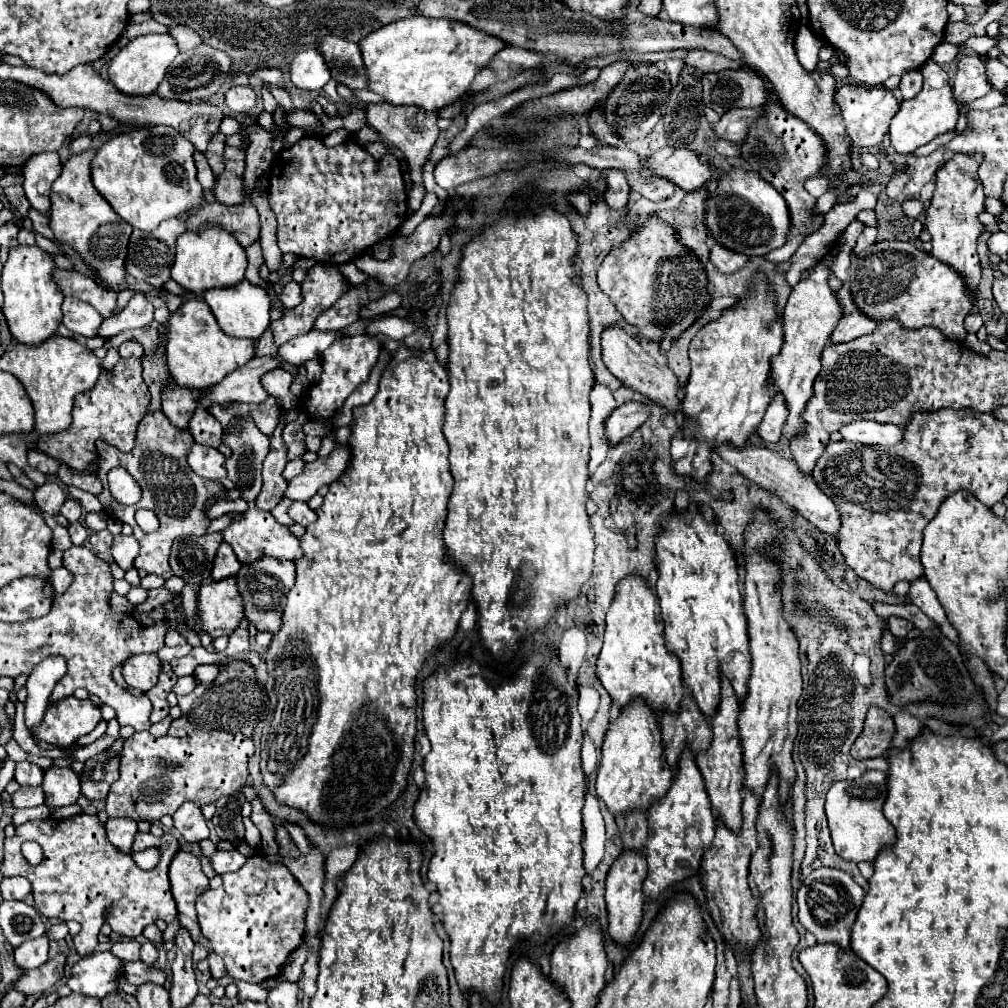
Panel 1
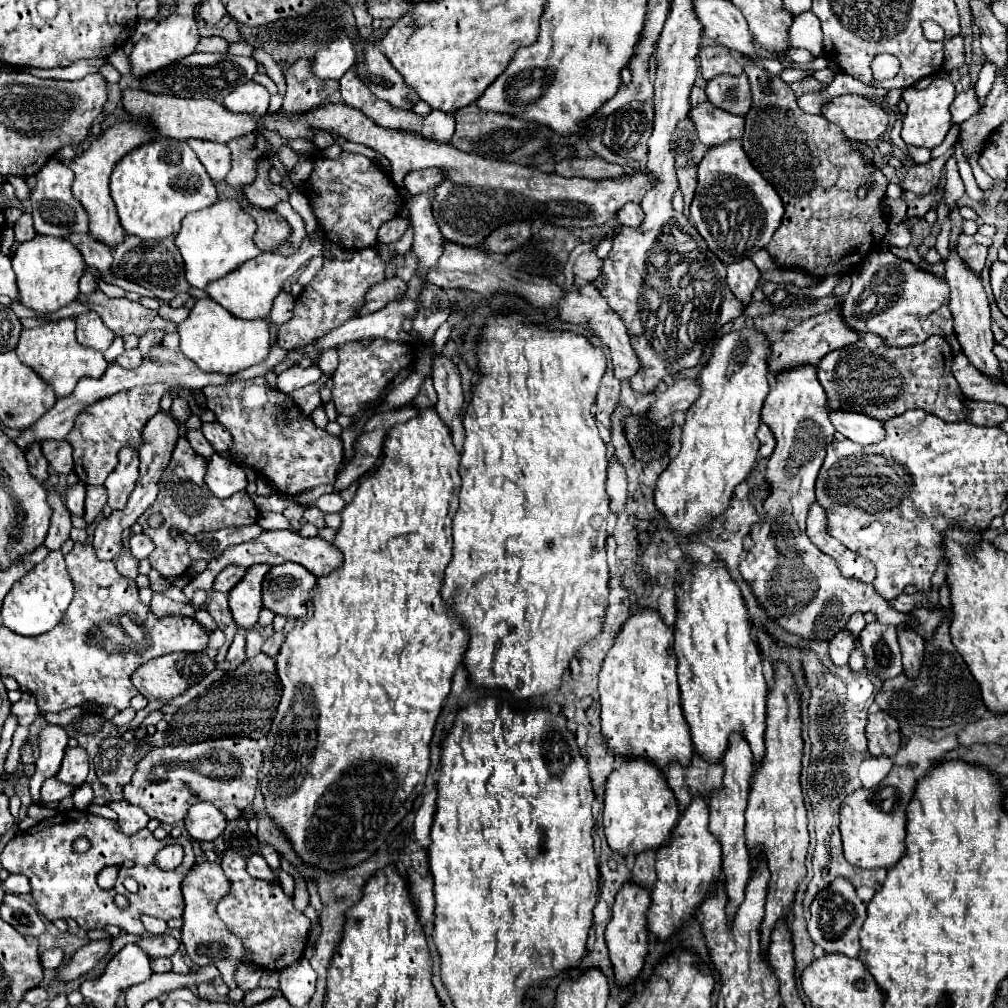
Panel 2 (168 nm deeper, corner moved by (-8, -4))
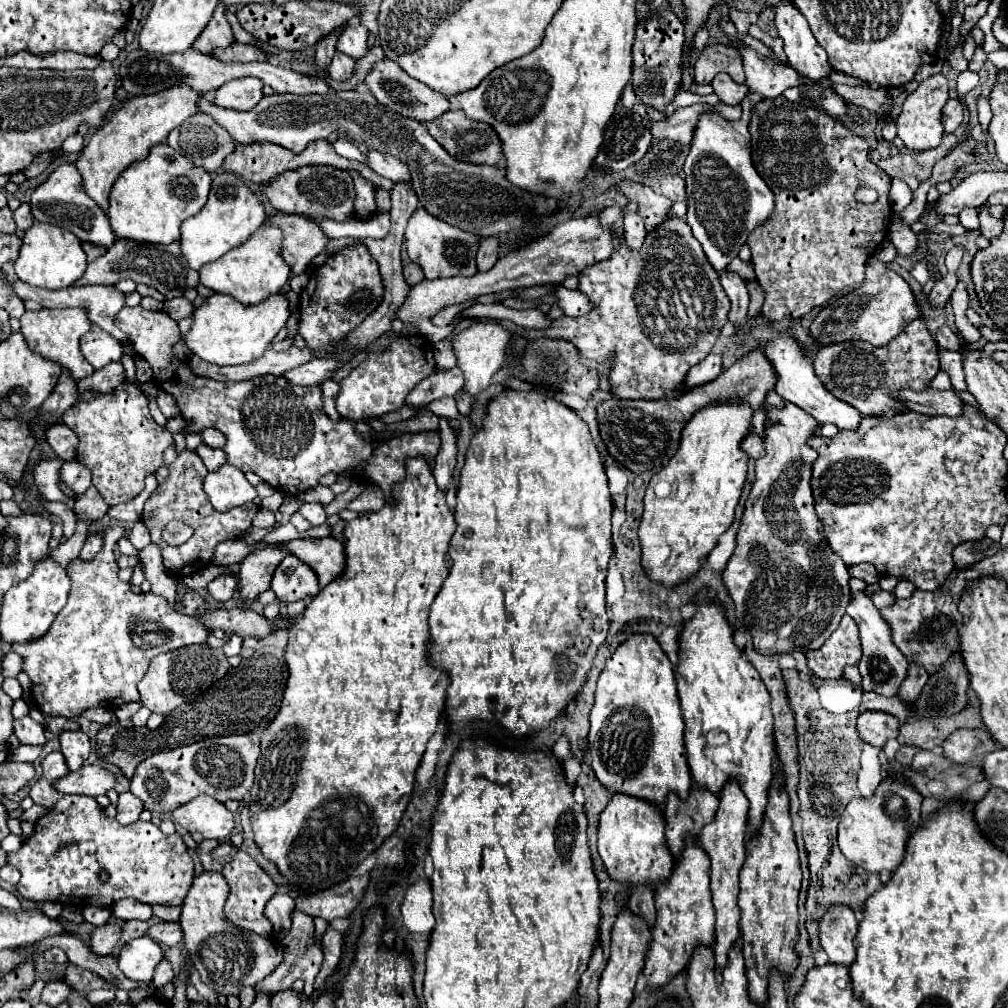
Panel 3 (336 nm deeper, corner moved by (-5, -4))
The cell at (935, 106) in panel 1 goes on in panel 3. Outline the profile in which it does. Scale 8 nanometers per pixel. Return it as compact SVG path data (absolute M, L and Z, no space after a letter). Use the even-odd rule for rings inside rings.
M937 73L931 75L929 79L925 79L923 83L919 83L917 91L907 95L903 109L897 117L897 135L899 139L905 143L907 149L913 151L927 151L933 147L939 147L941 139L943 139L943 123L941 123L941 109L949 99L949 81Z

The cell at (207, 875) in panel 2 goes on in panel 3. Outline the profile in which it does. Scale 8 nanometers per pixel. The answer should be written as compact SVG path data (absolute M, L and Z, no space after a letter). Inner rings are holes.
M203 871L193 879L193 885L183 901L181 929L193 967L199 971L201 981L215 993L239 995L247 985L257 985L269 973L273 973L283 961L283 947L267 937L241 931L223 917L223 905L227 899L227 881L217 871Z

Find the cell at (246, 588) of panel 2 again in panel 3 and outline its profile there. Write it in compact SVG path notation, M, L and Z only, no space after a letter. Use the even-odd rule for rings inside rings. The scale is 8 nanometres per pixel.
M271 545L269 549L257 549L249 553L241 561L239 569L239 599L243 609L251 607L251 603L269 589L273 571L283 561L287 553L279 549L277 545Z

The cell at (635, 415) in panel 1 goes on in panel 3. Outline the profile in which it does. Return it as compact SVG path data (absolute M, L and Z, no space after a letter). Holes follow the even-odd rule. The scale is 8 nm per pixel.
M717 353L707 355L699 365L691 369L691 373L687 373L687 385L683 385L683 393L713 381L715 377L719 377L719 373L721 373L721 355Z

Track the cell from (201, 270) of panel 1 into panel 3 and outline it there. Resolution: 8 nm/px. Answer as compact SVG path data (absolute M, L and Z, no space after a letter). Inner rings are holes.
M219 173L213 177L207 205L181 225L181 253L189 267L199 271L203 265L217 261L227 251L243 245L259 227L265 217L261 201L247 189L241 177L231 173Z

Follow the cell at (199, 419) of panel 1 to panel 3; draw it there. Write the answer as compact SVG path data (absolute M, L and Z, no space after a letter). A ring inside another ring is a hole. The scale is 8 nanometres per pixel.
M203 429L201 437L203 437L203 443L209 447L223 447L225 445L225 437L223 437L223 433L219 433L219 429Z

